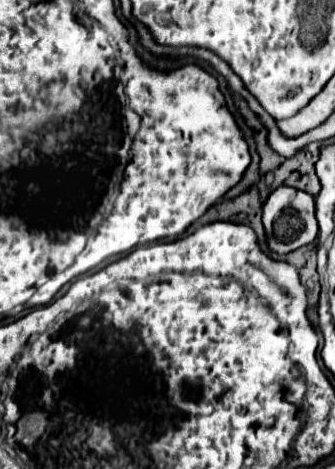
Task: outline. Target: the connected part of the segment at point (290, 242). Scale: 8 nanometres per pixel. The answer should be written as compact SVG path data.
M279 186L275 192L271 192L269 200L263 204L263 228L271 252L289 254L305 244L311 244L317 238L317 230L319 230L315 220L313 196L289 186Z

